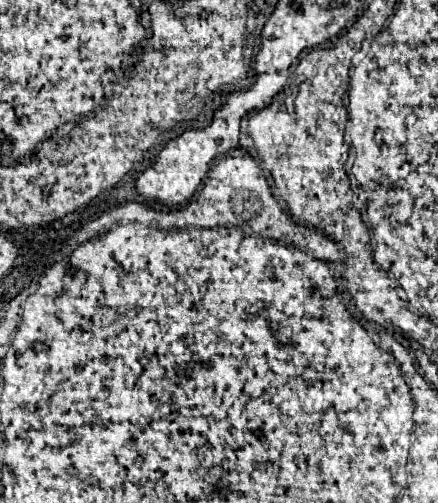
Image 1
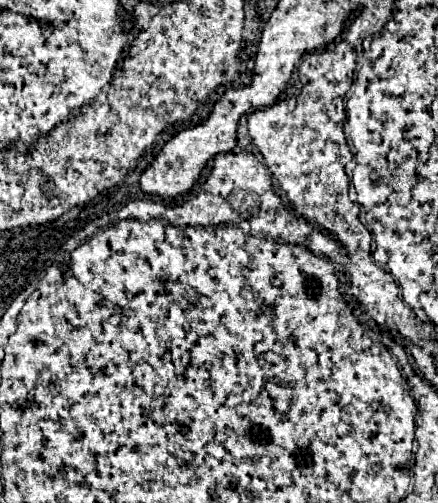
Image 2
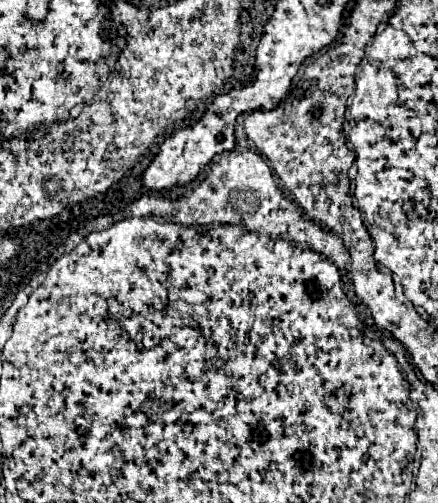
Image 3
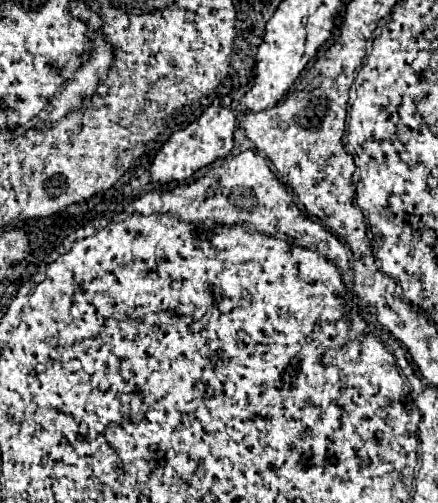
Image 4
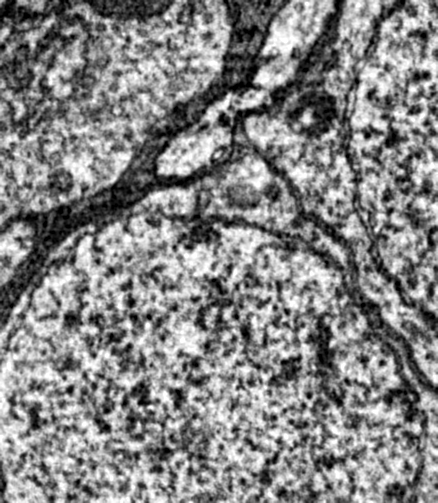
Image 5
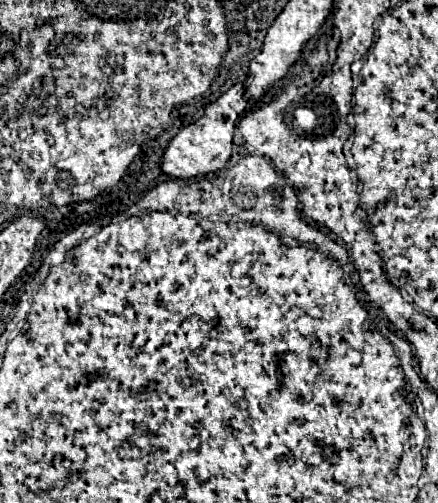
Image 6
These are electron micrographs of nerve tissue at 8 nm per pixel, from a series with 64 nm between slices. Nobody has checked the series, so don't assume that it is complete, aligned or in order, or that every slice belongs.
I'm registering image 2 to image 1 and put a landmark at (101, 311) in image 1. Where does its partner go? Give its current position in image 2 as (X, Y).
(101, 311)

